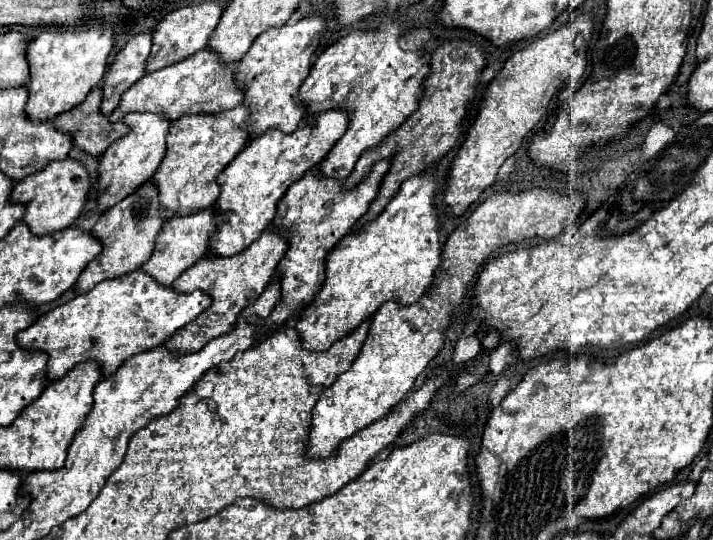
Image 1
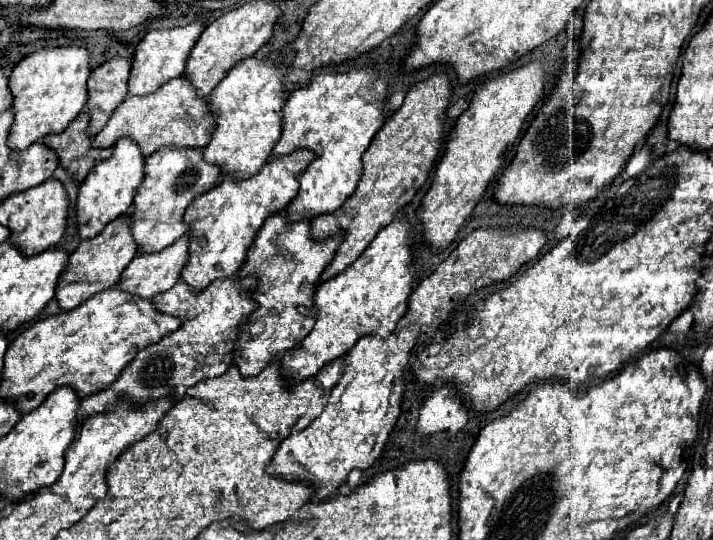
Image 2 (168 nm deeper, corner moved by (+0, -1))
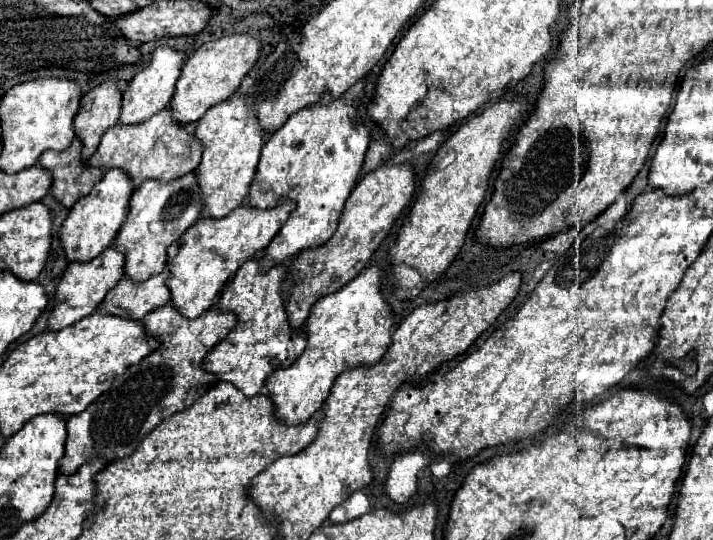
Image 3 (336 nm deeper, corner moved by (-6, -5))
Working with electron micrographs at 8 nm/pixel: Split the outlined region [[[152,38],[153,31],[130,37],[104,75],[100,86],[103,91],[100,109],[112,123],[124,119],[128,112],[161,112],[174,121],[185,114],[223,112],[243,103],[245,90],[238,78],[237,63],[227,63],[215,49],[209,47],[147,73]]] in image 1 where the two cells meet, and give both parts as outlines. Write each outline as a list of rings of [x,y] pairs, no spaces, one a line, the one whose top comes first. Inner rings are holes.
[[[153,31],[137,33],[118,51],[104,75],[102,114],[109,115],[120,105],[120,99],[147,73],[147,61],[152,49]]]
[[[207,47],[174,64],[169,64],[165,68],[146,73],[124,93],[120,99],[120,105],[108,115],[108,118],[114,123],[124,119],[128,112],[161,112],[166,114],[170,121],[174,121],[189,113],[216,113],[231,110],[231,108],[243,103],[244,95],[242,80],[238,78],[237,63],[227,63],[223,57],[220,57],[219,53],[216,53],[215,49]]]

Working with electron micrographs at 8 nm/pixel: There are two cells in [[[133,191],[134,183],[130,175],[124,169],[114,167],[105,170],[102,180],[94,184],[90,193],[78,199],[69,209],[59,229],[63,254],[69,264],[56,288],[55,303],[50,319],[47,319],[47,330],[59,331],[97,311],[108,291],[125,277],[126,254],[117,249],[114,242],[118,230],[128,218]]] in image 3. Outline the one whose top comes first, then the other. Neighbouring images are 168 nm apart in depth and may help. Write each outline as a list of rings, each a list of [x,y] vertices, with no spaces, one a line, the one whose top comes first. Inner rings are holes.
[[[114,167],[105,170],[104,177],[92,186],[90,193],[76,201],[59,229],[63,254],[68,262],[90,261],[115,242],[118,230],[128,218],[129,201],[133,191],[134,183],[130,175],[127,175],[124,169]]]
[[[111,244],[100,255],[86,262],[69,262],[68,268],[60,279],[55,293],[55,303],[51,310],[47,330],[59,331],[77,323],[83,317],[87,317],[98,310],[99,305],[104,301],[108,291],[118,284],[118,281],[125,277],[124,266],[126,254]]]

